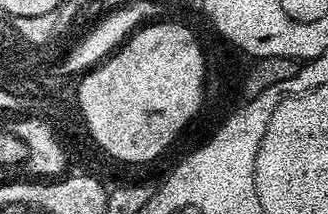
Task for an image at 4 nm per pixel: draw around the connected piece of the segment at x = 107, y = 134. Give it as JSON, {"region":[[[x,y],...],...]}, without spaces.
{"region":[[[155,21],[134,30],[109,57],[88,69],[81,98],[86,106],[86,119],[94,125],[94,135],[108,151],[119,158],[133,158],[150,164],[173,144],[174,137],[189,122],[198,118],[194,112],[194,106],[198,106],[198,90],[202,90],[202,58],[198,58],[198,46],[190,42],[186,30],[162,26]]]}

